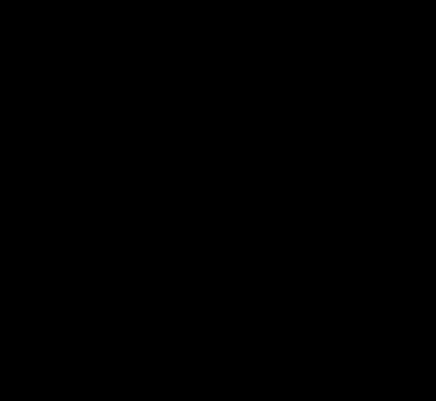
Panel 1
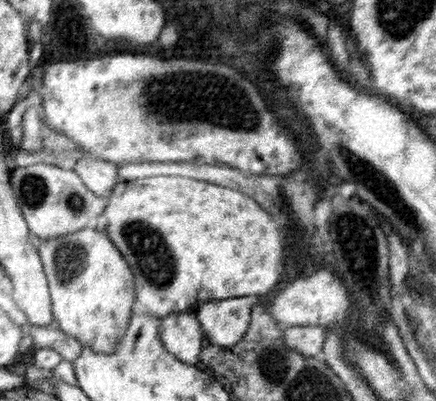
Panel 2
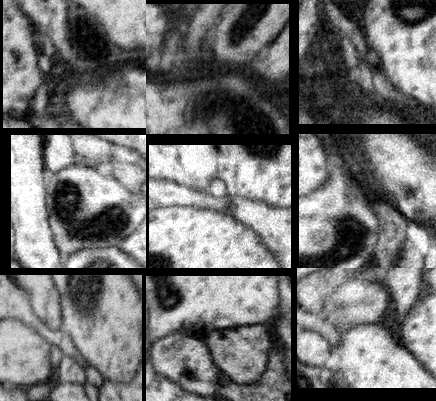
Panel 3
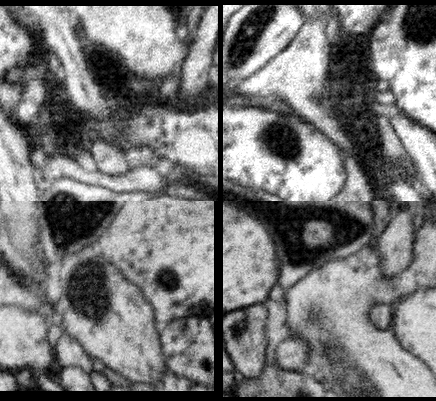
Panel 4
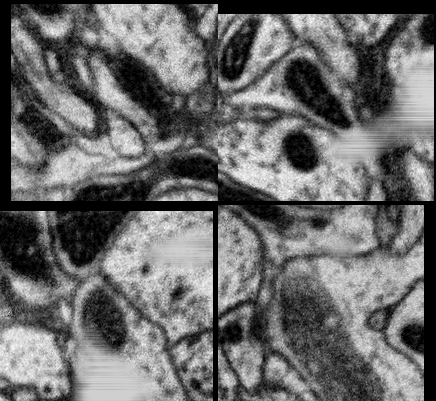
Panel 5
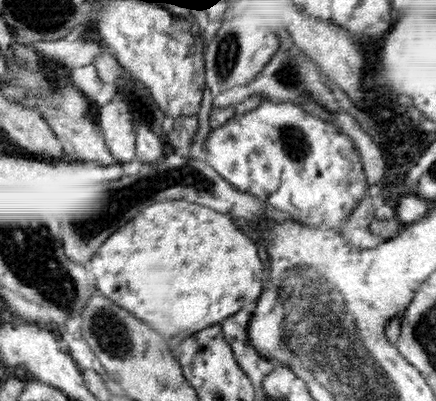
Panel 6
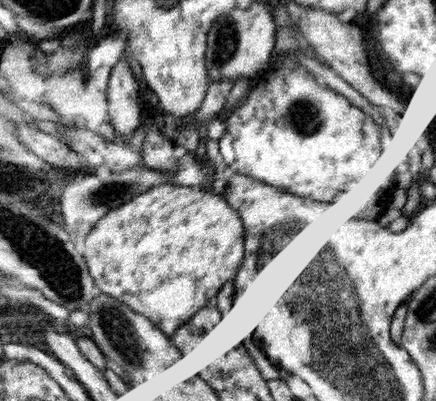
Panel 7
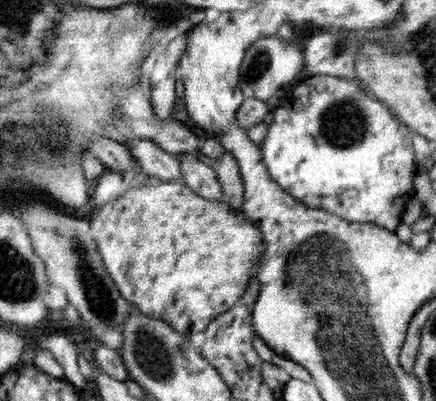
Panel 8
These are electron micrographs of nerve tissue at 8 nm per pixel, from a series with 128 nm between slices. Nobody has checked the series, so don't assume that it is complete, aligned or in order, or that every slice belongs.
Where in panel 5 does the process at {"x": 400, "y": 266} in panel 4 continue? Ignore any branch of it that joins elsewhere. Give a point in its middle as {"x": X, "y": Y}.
{"x": 416, "y": 214}

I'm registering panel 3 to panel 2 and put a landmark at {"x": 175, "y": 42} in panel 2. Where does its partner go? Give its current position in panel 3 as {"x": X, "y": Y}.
{"x": 175, "y": 46}

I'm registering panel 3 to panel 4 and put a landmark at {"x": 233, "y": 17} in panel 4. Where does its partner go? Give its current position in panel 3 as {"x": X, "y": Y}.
{"x": 224, "y": 8}

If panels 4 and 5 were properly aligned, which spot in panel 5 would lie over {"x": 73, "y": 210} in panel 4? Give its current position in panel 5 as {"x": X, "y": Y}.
{"x": 80, "y": 225}

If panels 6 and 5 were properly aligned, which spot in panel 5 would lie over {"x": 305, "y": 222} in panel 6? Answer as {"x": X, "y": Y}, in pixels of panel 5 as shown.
{"x": 308, "y": 216}

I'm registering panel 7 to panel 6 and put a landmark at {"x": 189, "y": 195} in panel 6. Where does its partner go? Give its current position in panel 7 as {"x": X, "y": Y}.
{"x": 188, "y": 179}

